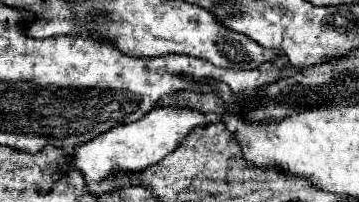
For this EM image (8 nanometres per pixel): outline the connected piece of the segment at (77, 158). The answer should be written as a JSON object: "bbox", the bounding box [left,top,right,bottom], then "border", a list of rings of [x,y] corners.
{"bbox":[57,107,205,183],"border":[[[155,107],[139,121],[133,121],[129,125],[113,127],[107,133],[97,135],[89,143],[83,143],[73,149],[73,153],[67,155],[67,169],[59,169],[57,177],[67,175],[67,171],[79,171],[85,177],[85,183],[89,181],[105,181],[113,179],[119,171],[123,173],[139,173],[151,165],[157,165],[165,155],[171,153],[197,125],[205,125],[203,113],[197,111],[183,111],[173,107]]]}

